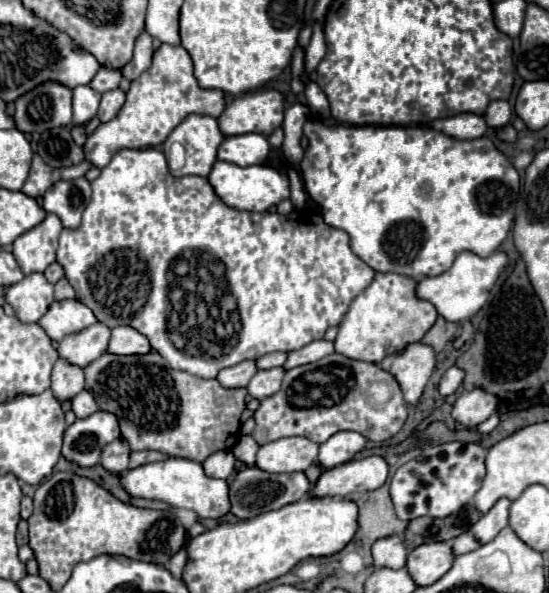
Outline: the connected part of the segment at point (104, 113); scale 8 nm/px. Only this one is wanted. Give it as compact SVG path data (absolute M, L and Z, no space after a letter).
M115 89L115 91L109 91L109 93L103 93L103 99L101 99L101 107L99 107L99 121L101 123L107 123L111 119L117 117L117 113L121 111L125 103L125 93L121 89Z

